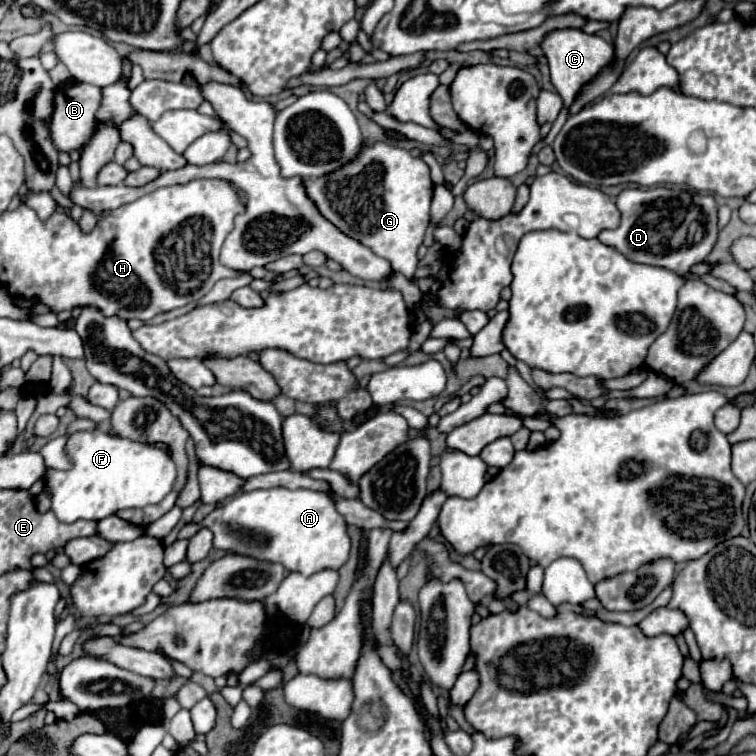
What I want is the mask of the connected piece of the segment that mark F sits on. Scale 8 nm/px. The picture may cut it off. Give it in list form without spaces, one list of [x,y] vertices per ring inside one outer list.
[[[102,430],[72,434],[66,452],[74,462],[72,470],[50,470],[46,474],[52,512],[60,522],[74,522],[78,518],[102,520],[124,508],[158,504],[172,490],[176,478],[176,466],[164,450],[110,436]]]

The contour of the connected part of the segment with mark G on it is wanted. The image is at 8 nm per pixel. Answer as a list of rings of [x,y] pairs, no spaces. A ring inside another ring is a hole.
[[[372,142],[364,144],[354,162],[342,166],[342,170],[334,170],[334,174],[324,174],[322,178],[306,178],[302,180],[306,196],[318,206],[318,212],[338,226],[342,234],[362,242],[374,254],[386,258],[394,270],[402,272],[406,278],[412,278],[418,266],[418,248],[424,240],[426,228],[430,226],[430,202],[434,194],[434,182],[430,180],[428,166],[422,158],[412,156],[408,150],[392,146],[388,142]]]

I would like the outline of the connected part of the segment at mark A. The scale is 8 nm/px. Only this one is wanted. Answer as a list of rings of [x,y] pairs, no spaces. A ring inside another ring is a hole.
[[[304,488],[238,492],[226,502],[218,504],[202,522],[186,524],[180,530],[178,539],[192,538],[202,526],[212,530],[214,548],[230,550],[258,560],[280,562],[288,572],[302,572],[306,576],[324,568],[338,570],[348,560],[350,552],[346,522],[338,514],[332,498],[324,492]]]

